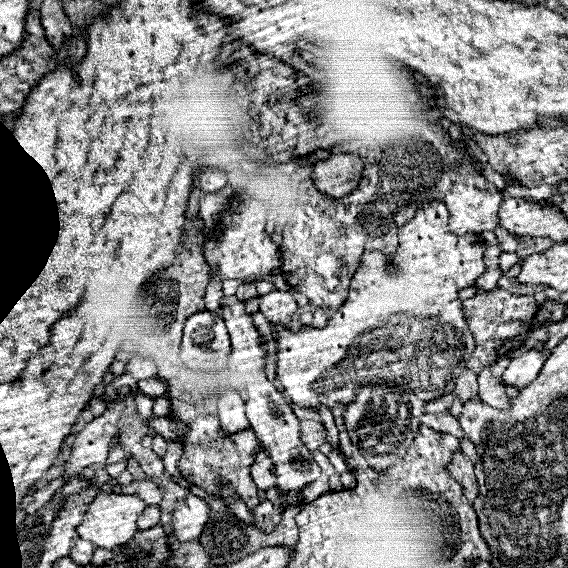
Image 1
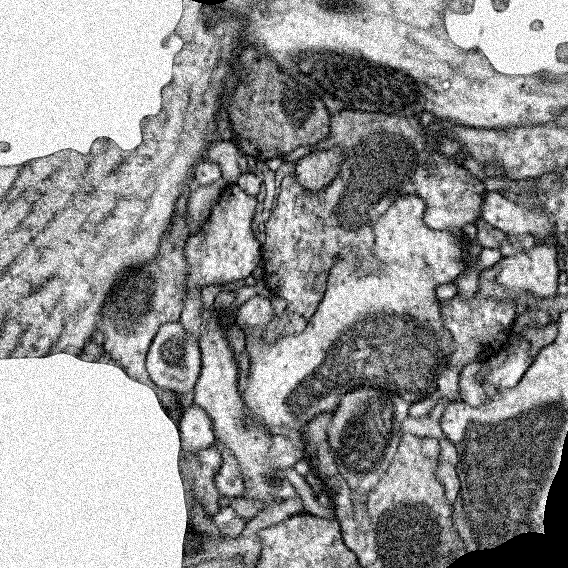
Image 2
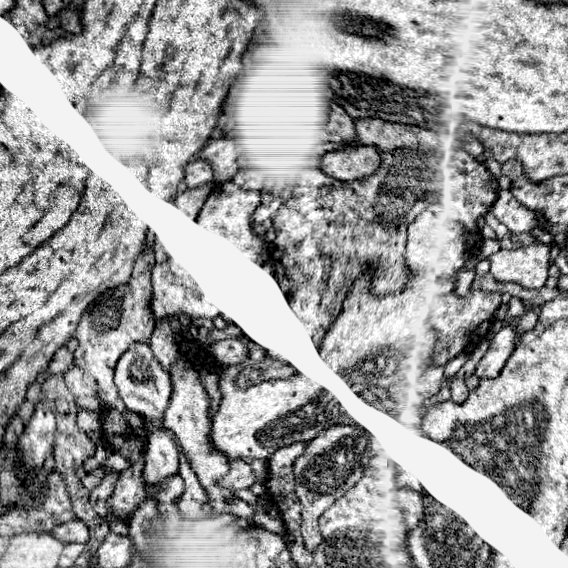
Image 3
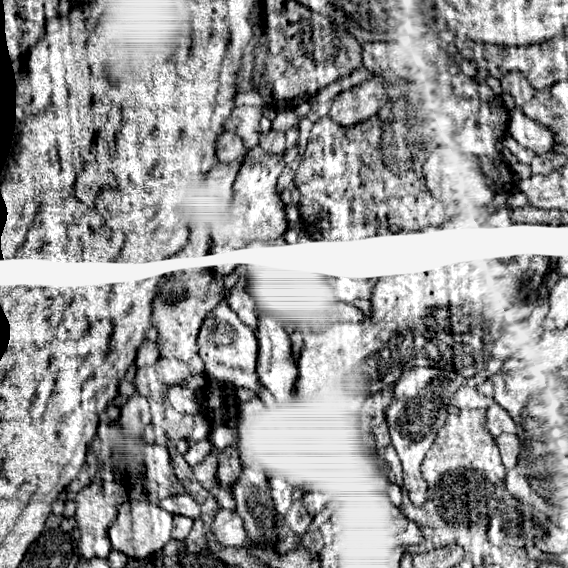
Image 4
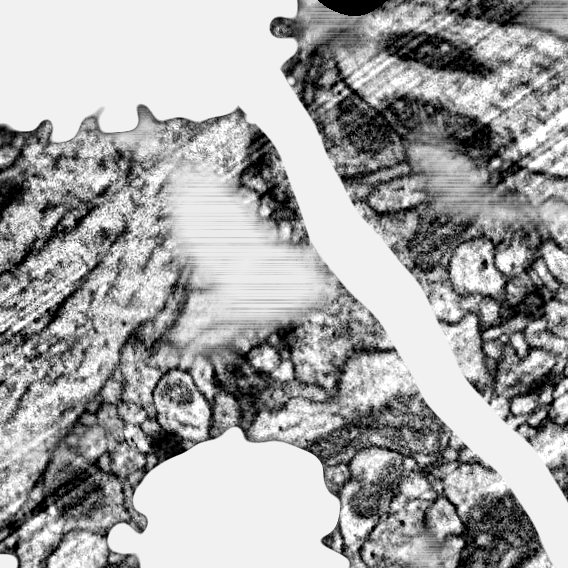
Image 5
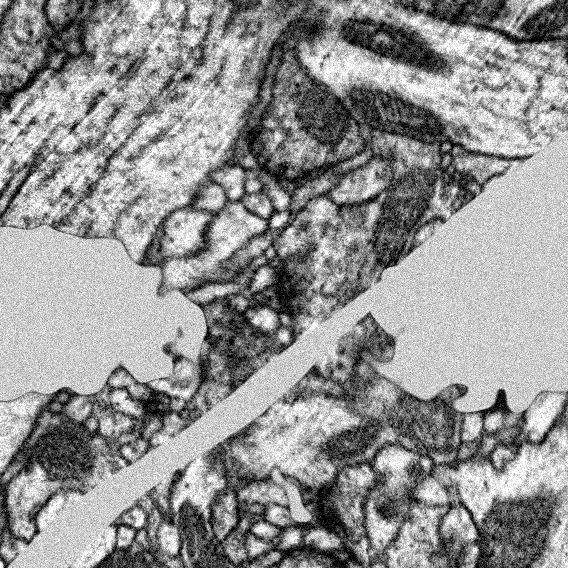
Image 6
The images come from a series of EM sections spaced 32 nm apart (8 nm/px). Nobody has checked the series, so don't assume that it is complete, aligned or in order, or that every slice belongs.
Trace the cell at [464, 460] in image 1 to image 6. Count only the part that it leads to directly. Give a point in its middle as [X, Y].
[470, 560]

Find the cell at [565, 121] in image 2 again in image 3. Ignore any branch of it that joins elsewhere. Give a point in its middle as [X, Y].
[548, 156]

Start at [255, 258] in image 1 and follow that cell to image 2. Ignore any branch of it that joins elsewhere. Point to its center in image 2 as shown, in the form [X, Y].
[225, 248]

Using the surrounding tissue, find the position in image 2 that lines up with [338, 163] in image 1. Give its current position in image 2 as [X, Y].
[315, 160]

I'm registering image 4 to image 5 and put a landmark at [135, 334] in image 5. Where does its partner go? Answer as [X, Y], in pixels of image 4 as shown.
[165, 283]

